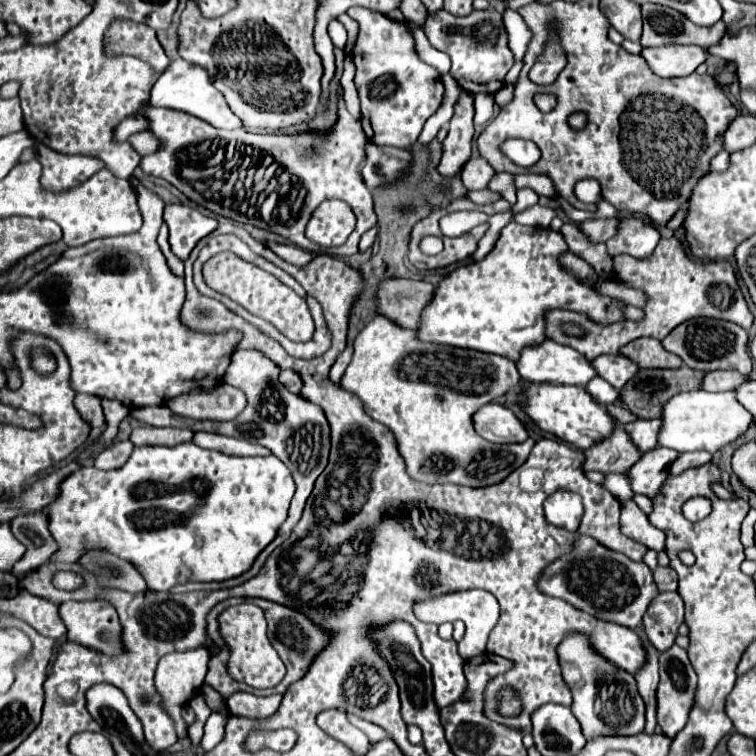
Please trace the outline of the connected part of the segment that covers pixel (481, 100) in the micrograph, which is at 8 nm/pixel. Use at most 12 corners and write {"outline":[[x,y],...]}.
{"outline":[[494,95],[474,96],[474,124],[493,117]]}

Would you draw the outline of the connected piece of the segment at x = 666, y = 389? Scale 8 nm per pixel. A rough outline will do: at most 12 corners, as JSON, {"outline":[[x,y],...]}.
{"outline":[[639,369],[621,393],[641,419],[661,415],[673,393],[699,389],[693,369]]}

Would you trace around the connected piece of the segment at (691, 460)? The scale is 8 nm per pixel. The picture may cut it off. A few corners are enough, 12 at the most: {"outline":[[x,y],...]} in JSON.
{"outline":[[707,451],[681,453],[669,465],[671,475],[711,461]]}

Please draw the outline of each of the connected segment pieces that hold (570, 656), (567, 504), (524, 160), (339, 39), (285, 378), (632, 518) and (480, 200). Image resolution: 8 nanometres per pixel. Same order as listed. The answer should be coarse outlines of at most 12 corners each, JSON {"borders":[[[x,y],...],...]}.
{"borders":[[[571,631],[557,647],[587,739],[643,731],[635,677]],[[557,491],[545,501],[545,517],[577,533],[581,497]],[[509,139],[499,149],[517,157],[517,165],[529,167],[539,159],[531,141]],[[329,21],[327,31],[333,45],[343,49],[347,31],[339,21]],[[293,369],[281,371],[279,381],[291,393],[301,393],[301,375]],[[627,501],[621,531],[649,549],[664,550],[665,533]],[[491,189],[469,191],[469,197],[477,205],[501,199],[501,193]]]}

